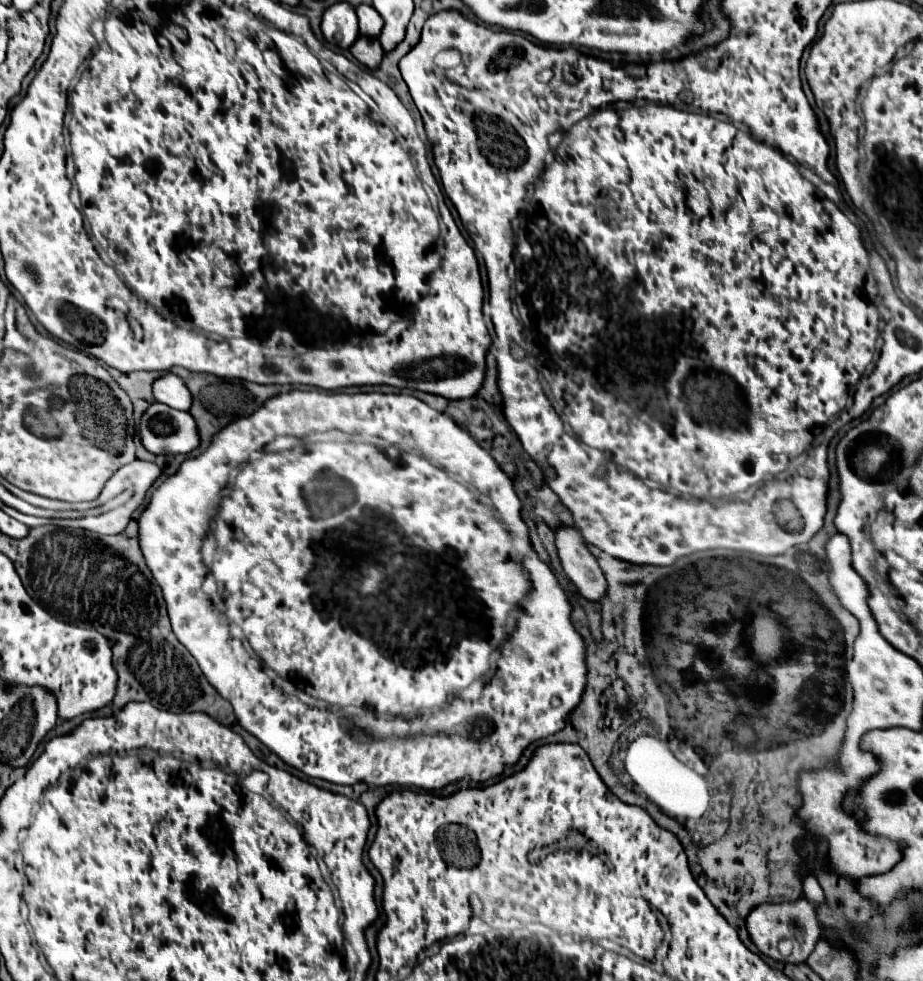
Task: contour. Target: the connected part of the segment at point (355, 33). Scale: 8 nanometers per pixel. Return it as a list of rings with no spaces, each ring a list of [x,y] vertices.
[[[348,2],[328,6],[322,14],[322,34],[328,42],[338,44],[340,48],[350,48],[354,40],[360,36],[354,6]]]

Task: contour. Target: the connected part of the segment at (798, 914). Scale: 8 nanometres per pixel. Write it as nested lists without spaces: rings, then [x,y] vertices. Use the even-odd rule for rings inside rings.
[[[800,898],[796,902],[784,902],[784,904],[760,904],[750,914],[746,916],[746,930],[754,946],[758,948],[760,954],[766,958],[772,958],[776,962],[790,962],[790,964],[800,964],[804,962],[816,948],[818,938],[820,938],[820,926],[816,922],[814,908],[808,900]],[[780,940],[792,940],[792,954],[782,956],[778,952]]]

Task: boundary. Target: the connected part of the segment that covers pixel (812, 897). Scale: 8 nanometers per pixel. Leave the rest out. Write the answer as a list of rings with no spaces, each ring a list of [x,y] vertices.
[[[806,876],[806,878],[804,878],[804,896],[806,896],[810,902],[820,902],[820,900],[824,900],[824,894],[822,894],[822,888],[820,888],[816,876]]]

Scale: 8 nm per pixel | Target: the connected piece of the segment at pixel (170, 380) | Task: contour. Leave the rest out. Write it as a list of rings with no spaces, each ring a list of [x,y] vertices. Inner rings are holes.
[[[166,374],[158,378],[152,384],[152,394],[156,402],[162,402],[170,408],[176,408],[176,410],[190,408],[190,392],[186,390],[186,384],[174,374]]]

